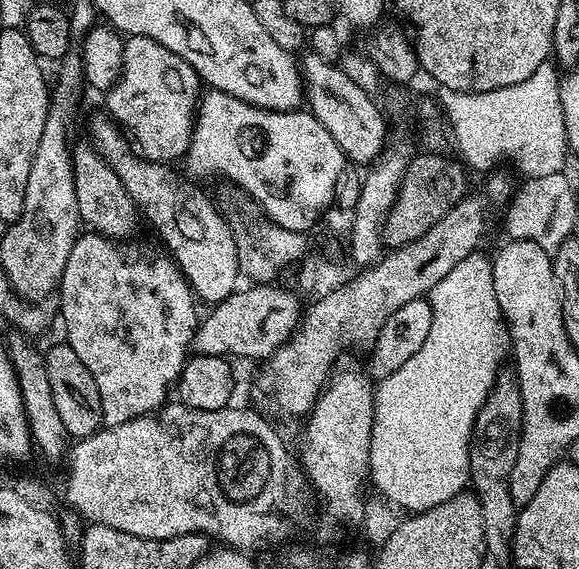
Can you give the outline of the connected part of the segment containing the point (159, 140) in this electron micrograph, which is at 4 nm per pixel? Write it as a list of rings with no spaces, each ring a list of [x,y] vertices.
[[[128,35],[123,41],[123,68],[115,86],[106,92],[106,114],[129,132],[129,139],[137,148],[138,154],[148,163],[174,164],[174,159],[182,160],[191,143],[191,129],[195,125],[197,100],[200,98],[201,80],[187,62],[177,53],[169,53],[157,41],[140,35]]]

